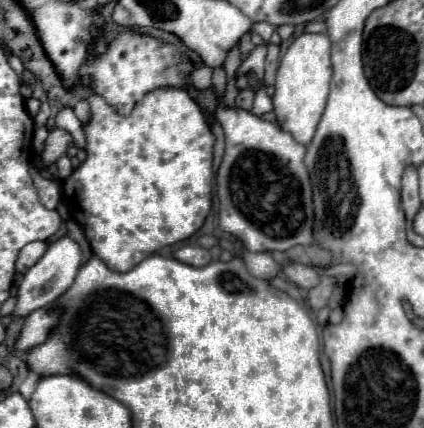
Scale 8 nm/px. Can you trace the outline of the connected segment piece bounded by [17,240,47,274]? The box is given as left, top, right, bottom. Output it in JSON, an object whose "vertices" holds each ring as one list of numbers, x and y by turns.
{"vertices":[[41,240,23,246,17,258,17,272,25,274,27,268,31,268,31,264,35,264,35,260,39,260,39,256,43,256,45,250,47,250,47,242,41,242]]}

